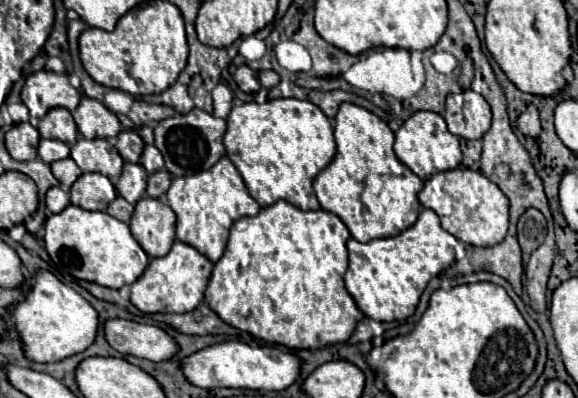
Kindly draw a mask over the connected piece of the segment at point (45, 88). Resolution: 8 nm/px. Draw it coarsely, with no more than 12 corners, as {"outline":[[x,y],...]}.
{"outline":[[39,70],[27,76],[21,102],[31,118],[51,108],[73,112],[81,96],[67,74]]}

